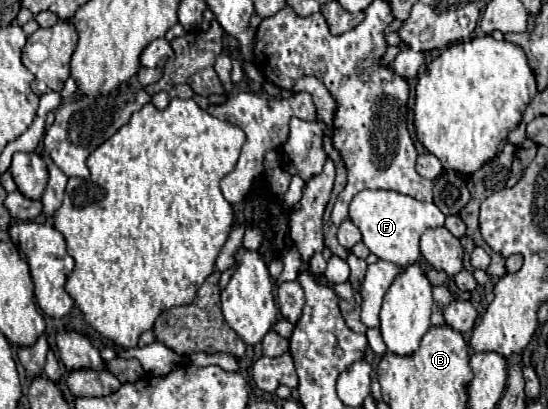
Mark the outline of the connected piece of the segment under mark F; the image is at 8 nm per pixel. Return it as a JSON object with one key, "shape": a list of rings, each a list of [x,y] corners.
{"shape":[[[371,189],[361,191],[353,197],[349,217],[361,229],[363,243],[371,253],[375,253],[383,261],[391,261],[401,267],[417,263],[421,259],[419,237],[427,229],[443,227],[445,223],[445,215],[433,203],[423,203],[397,191],[371,191]]]}

